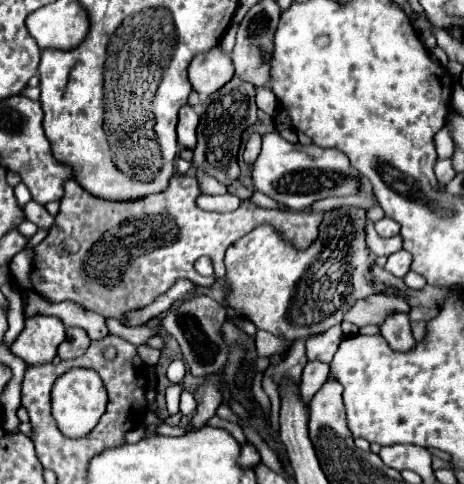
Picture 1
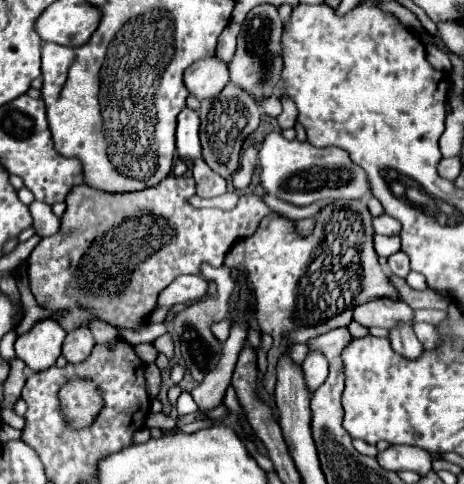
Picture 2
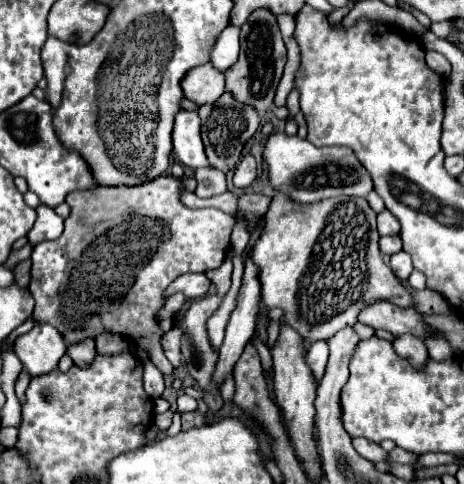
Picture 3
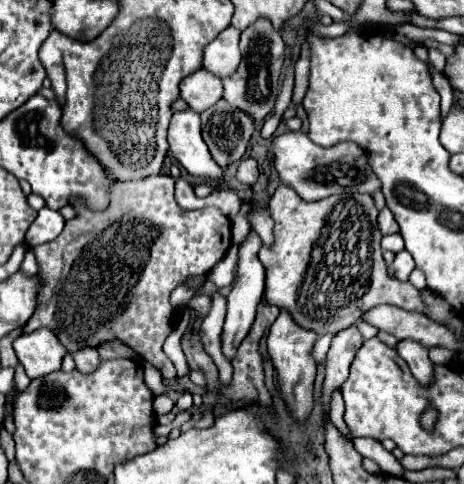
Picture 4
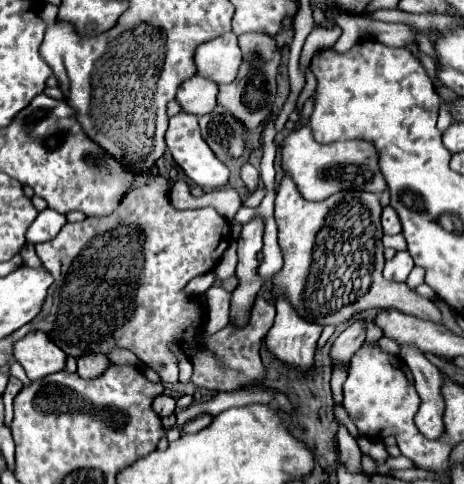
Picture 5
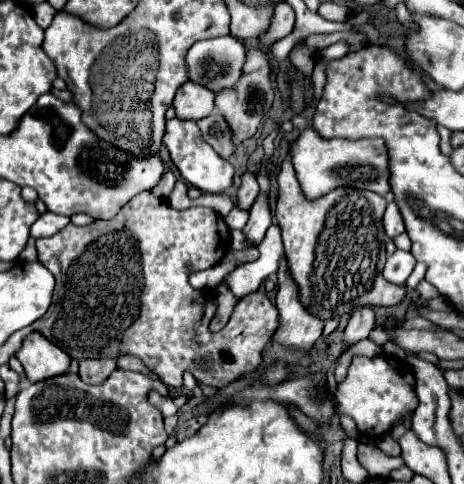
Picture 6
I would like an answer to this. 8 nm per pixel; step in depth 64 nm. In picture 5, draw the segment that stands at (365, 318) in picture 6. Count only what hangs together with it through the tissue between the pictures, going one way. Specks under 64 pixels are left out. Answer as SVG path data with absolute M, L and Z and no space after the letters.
M354 322L350 324L332 344L330 358L332 366L348 366L350 358L356 354L356 350L364 344L364 322Z

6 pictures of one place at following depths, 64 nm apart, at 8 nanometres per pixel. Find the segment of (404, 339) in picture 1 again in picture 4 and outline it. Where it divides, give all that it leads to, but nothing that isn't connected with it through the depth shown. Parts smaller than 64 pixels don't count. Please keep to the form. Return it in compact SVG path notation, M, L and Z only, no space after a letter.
M402 340L396 344L398 354L408 362L412 374L420 384L430 384L432 380L432 362L428 358L428 348L414 342L414 340Z

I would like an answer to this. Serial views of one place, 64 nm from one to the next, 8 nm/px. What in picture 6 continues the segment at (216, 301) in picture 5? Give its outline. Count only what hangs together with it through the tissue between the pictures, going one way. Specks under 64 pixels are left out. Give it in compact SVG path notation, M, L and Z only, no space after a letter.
M220 284L217 288L216 316L214 316L212 322L210 322L210 330L212 330L212 332L218 332L218 330L222 330L222 328L228 324L233 308L238 301L224 284Z

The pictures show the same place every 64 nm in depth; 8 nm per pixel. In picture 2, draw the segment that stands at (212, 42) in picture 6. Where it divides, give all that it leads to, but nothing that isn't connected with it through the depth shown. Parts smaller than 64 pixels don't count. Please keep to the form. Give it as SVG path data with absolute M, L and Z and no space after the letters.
M230 22L224 32L220 34L220 40L218 40L218 48L216 48L216 56L224 62L230 62L232 56L234 56L234 50L236 50L236 36L240 32L240 24L236 22Z

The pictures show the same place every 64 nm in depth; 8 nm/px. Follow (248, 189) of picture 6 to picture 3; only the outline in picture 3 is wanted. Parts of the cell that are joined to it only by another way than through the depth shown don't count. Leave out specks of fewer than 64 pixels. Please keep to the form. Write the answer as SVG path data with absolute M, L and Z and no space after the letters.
M248 154L242 158L242 162L238 164L238 168L234 172L234 186L246 188L254 182L254 178L256 178L256 160L254 160L254 156Z

